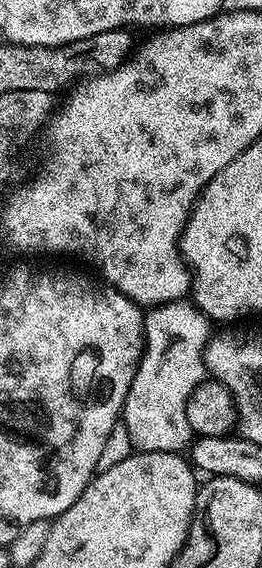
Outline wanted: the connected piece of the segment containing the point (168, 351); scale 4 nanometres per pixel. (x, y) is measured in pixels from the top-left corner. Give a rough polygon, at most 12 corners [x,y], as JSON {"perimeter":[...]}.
{"perimeter":[[183,300],[145,314],[121,417],[138,453],[180,453],[211,320]]}

